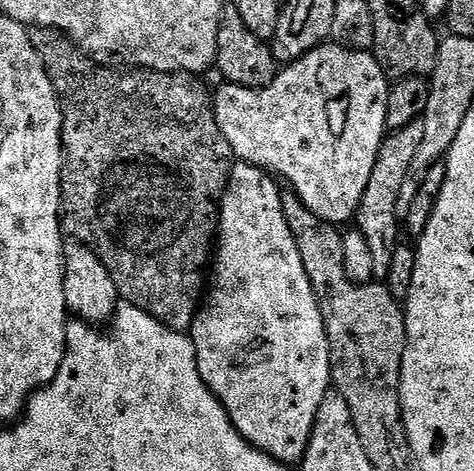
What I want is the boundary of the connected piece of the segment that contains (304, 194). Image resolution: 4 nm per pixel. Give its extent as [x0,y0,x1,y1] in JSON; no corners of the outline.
[212,42,391,226]

